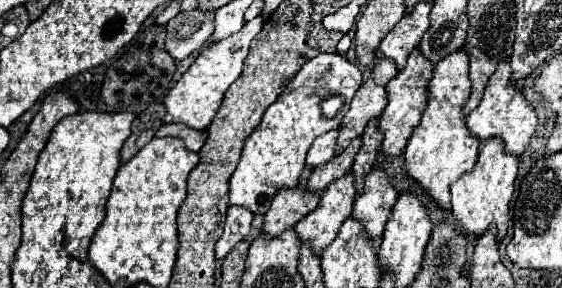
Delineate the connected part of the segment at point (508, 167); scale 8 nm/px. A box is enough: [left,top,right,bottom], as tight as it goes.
[450,139,518,241]

